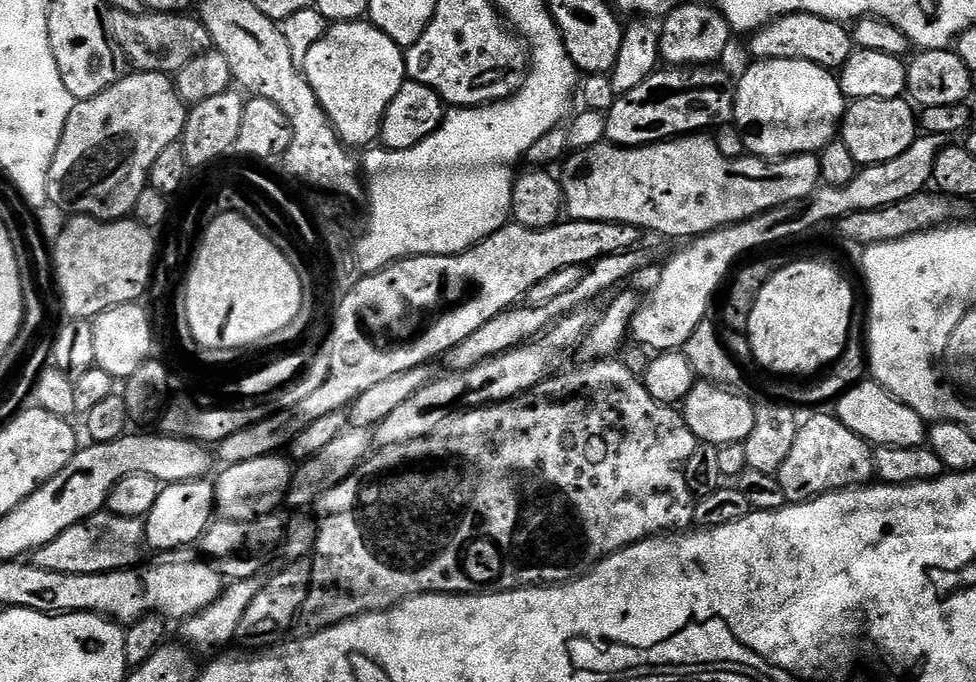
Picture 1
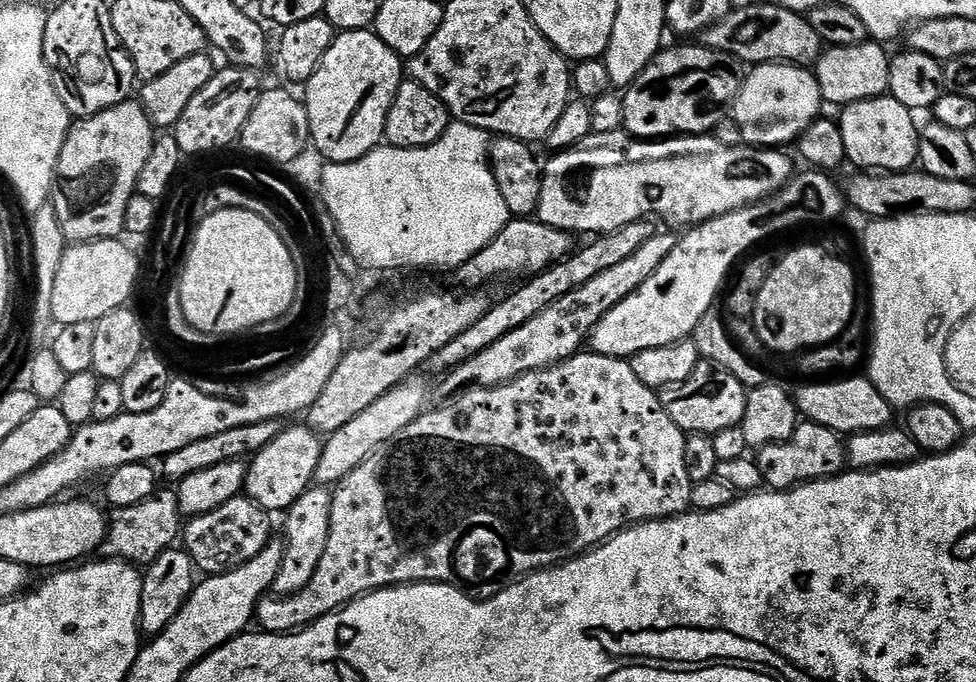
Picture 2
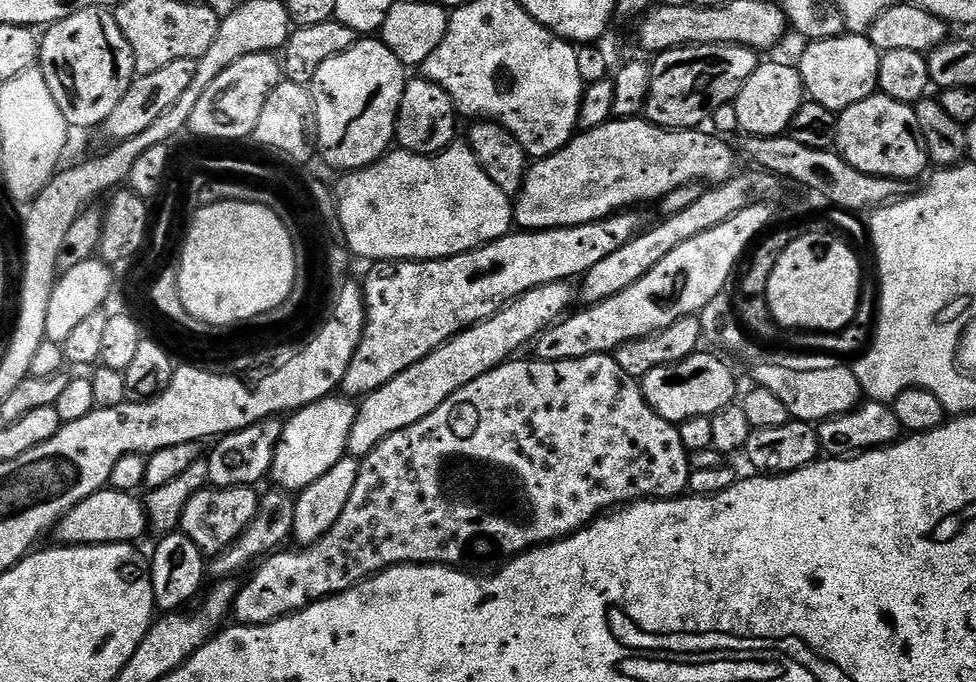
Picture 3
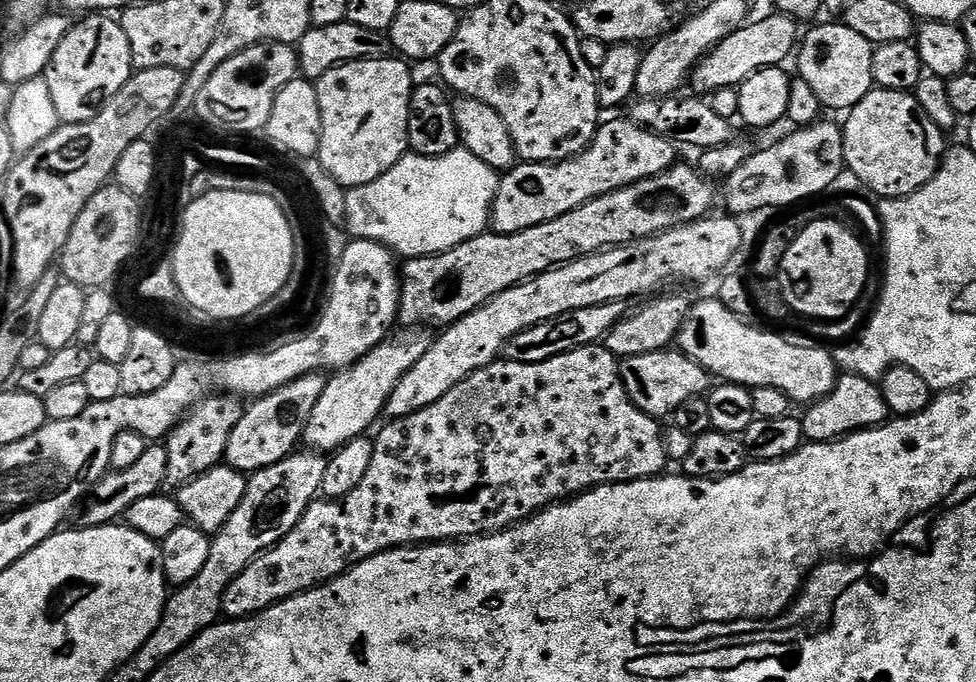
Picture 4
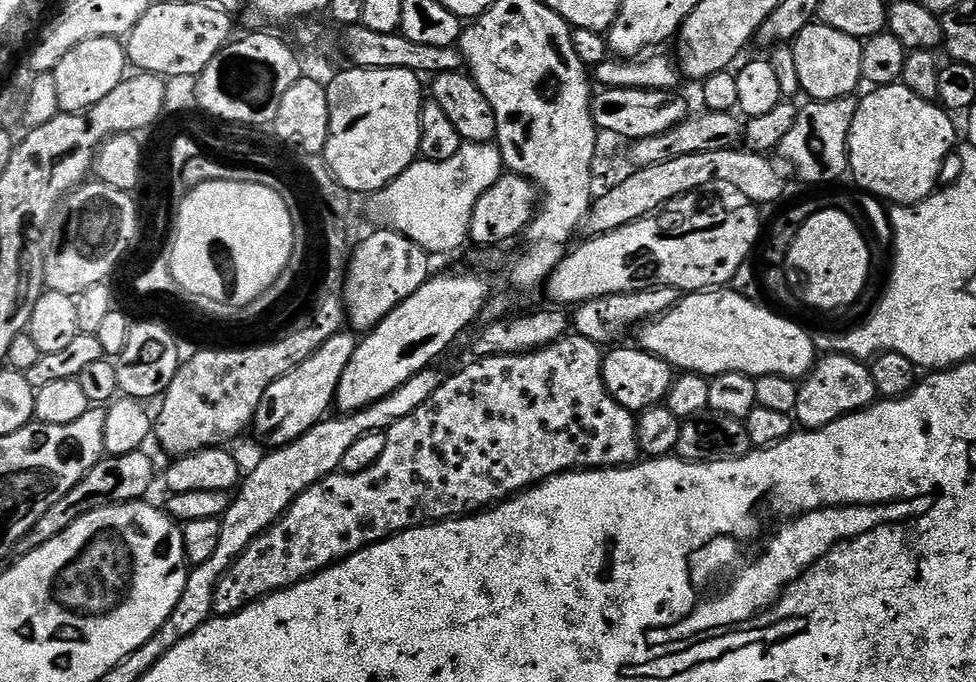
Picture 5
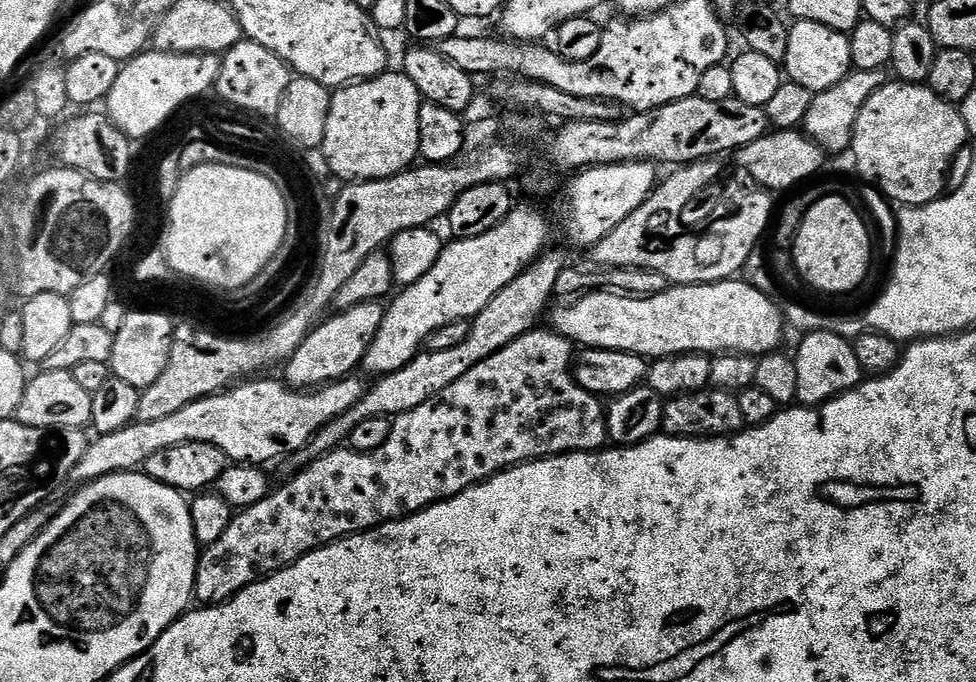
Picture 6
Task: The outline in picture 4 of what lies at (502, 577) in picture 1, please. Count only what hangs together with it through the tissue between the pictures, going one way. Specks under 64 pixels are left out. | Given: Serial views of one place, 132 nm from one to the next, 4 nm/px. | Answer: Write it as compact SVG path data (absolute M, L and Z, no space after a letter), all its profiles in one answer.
M599 343L533 364L498 358L458 382L450 394L426 410L388 422L374 436L374 458L370 458L366 478L350 494L313 500L282 542L267 548L230 582L223 615L242 620L265 612L282 600L338 579L355 564L391 548L489 536L591 488L659 476L670 464L660 424L657 417L634 406L620 377L620 360Z

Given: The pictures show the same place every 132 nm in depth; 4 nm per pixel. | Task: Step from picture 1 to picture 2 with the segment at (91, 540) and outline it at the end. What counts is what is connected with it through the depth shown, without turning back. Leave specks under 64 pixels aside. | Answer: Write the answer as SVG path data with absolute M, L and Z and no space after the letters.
M161 487L138 506L112 508L108 516L108 533L102 552L105 557L124 560L128 564L147 566L166 549L173 547L182 536L180 497L175 491Z

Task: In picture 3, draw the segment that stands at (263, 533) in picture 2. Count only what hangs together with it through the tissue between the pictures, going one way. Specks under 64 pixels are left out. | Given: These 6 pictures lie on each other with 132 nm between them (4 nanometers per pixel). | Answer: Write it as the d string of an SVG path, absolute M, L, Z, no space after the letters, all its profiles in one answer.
M205 486L201 492L194 494L190 502L186 502L186 510L182 510L182 522L179 531L184 533L205 557L221 556L243 532L254 522L254 514L258 514L261 493L255 487L247 488L213 488Z

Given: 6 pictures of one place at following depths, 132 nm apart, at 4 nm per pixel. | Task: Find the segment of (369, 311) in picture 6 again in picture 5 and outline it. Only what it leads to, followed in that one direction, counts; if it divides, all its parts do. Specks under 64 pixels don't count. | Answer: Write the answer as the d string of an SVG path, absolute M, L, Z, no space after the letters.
M345 330L334 334L334 338L326 341L313 356L306 358L306 362L302 362L297 368L290 370L290 374L275 380L270 386L270 390L266 390L266 394L262 394L262 402L256 411L254 433L256 432L257 438L262 443L269 444L267 446L269 449L284 448L290 442L302 438L302 434L306 434L325 419L333 411L338 382L342 382L342 374L346 374L346 366L350 366L350 358L354 358L357 343L357 337L351 331Z

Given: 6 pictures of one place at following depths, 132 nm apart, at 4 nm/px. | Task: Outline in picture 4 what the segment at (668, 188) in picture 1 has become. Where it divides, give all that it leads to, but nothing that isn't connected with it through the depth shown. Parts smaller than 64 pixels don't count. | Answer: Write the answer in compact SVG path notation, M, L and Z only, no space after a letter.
M631 118L612 120L601 123L596 129L596 137L583 148L577 156L568 160L558 160L550 164L534 164L531 162L517 163L500 176L500 185L492 203L490 228L501 234L514 234L522 230L530 230L542 222L550 222L554 218L562 218L562 214L570 214L578 206L588 200L598 198L602 194L610 194L619 188L630 186L642 178L650 178L654 174L662 174L666 169L677 163L677 145L664 136L659 136L651 128L640 128Z

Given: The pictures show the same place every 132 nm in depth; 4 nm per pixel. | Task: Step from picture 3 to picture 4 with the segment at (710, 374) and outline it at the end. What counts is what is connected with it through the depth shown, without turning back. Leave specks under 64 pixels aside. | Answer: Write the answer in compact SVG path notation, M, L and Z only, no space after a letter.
M679 350L638 354L638 358L620 360L620 377L634 406L657 418L671 417L672 412L682 406L682 402L695 396L704 396L710 388L710 373Z

